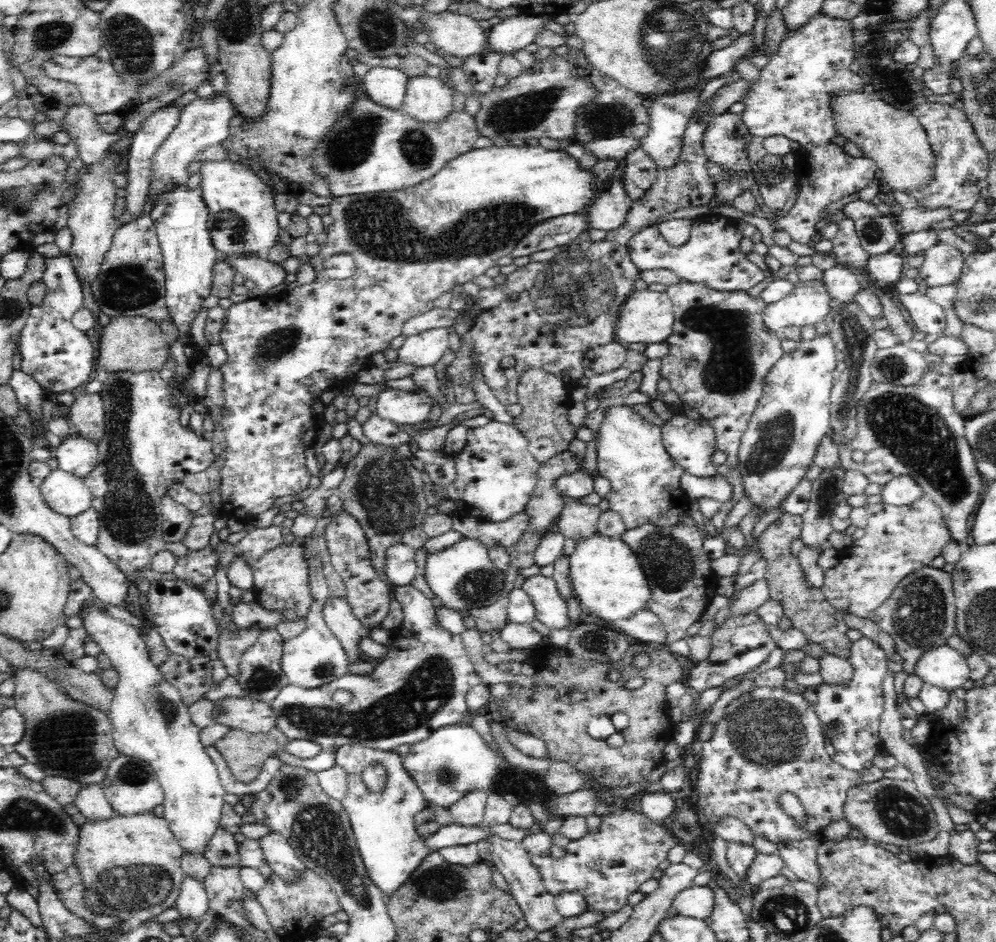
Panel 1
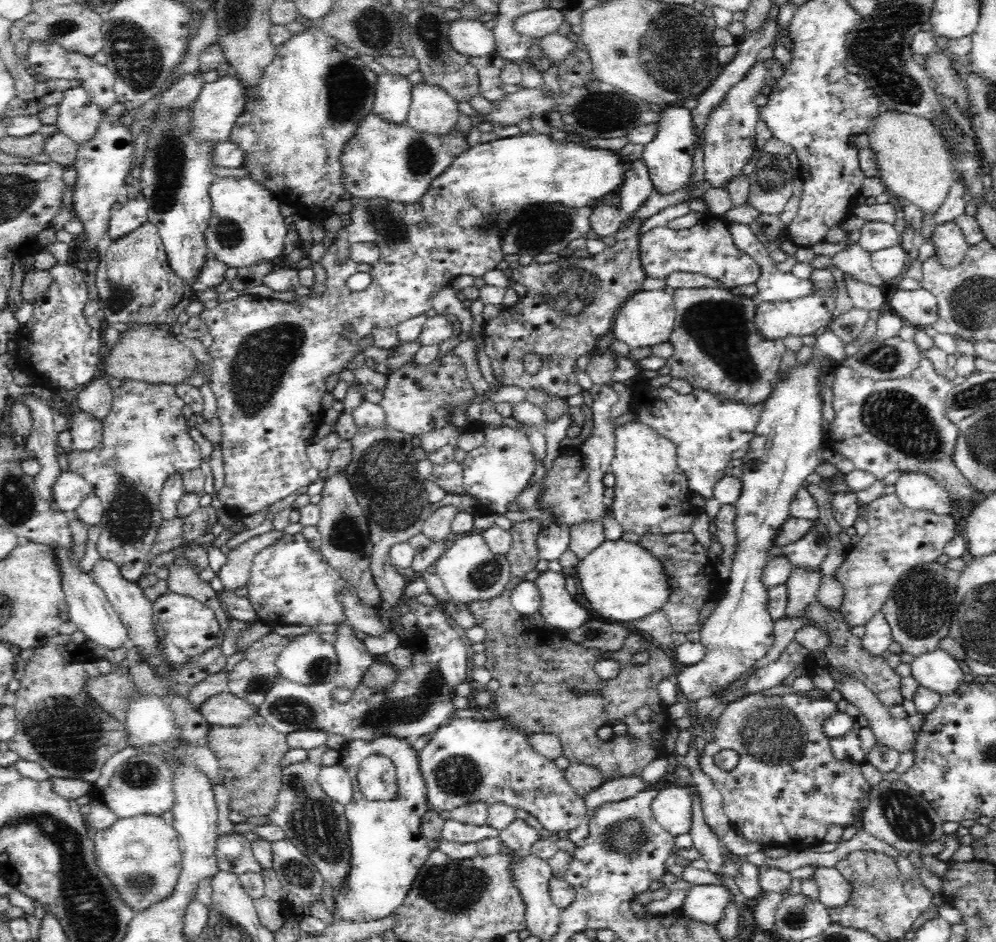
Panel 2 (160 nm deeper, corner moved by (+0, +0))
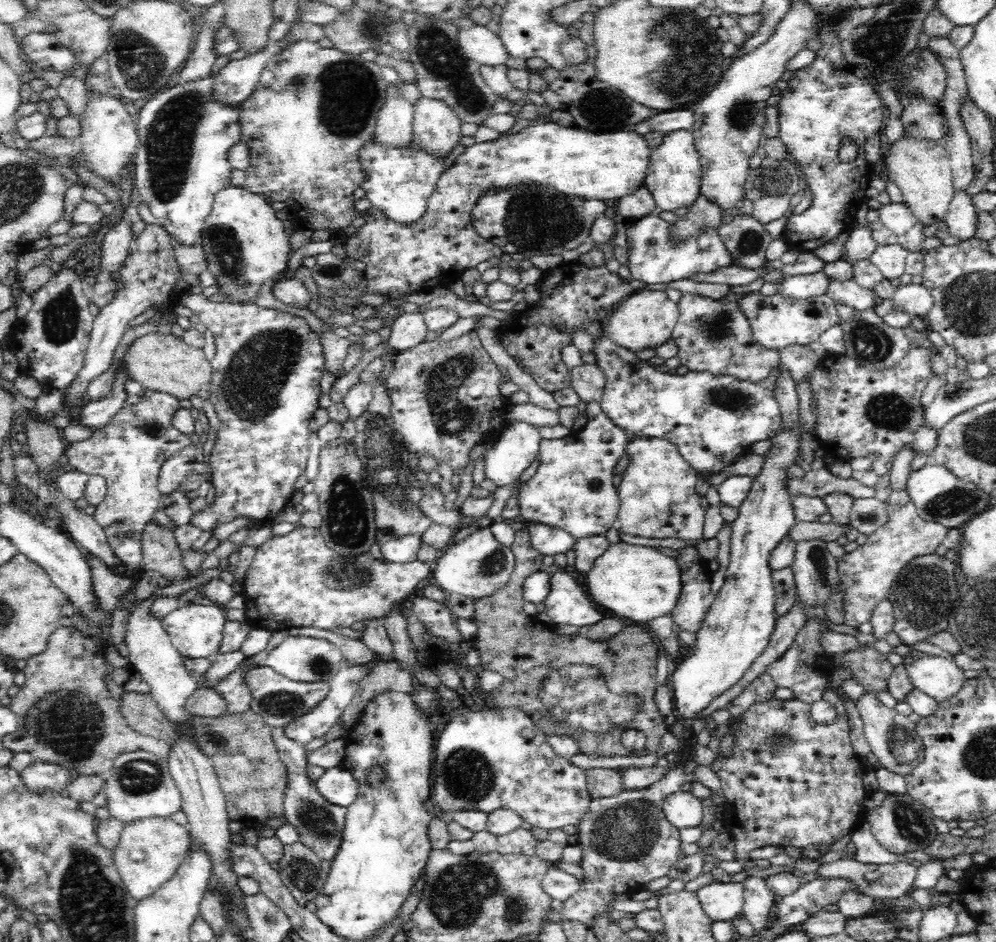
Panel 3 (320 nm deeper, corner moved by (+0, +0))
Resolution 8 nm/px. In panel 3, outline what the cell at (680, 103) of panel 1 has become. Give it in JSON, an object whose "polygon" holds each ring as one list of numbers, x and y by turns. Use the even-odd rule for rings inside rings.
{"polygon":[[674,130,664,134,664,142,652,150,643,186,653,194,657,210,664,212,689,207,700,196,700,155,691,130]]}

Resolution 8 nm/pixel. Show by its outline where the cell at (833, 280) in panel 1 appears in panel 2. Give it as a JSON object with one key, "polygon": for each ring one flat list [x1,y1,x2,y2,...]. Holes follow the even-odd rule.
{"polygon":[[860,243,846,245,844,250,831,258,831,264,842,270,845,274,852,275,861,283,883,288,884,279,876,272,871,263,871,254]]}

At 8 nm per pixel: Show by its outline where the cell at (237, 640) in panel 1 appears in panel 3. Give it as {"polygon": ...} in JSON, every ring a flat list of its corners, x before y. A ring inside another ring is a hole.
{"polygon":[[154,518,143,530,141,547,141,567,144,573,164,576,170,584,190,577,190,572,182,565,182,552,178,549,174,533,156,523]]}

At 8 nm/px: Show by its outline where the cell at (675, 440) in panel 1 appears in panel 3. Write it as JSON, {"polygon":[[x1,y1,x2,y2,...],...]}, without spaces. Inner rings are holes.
{"polygon":[[608,336,594,338,596,366,600,367,606,377,605,392,601,399,601,408,612,422,621,426,626,432,633,433,638,438,666,438,677,445,685,462,694,470,696,476,703,473,712,476,730,466,735,458,751,452,754,442,766,440,780,426,780,404,775,398,775,389,781,372,781,366,772,370,770,378,764,382,737,381,736,378,722,376,714,377,708,372,692,372,684,376,659,372,655,366,638,358,634,352,615,344]]}

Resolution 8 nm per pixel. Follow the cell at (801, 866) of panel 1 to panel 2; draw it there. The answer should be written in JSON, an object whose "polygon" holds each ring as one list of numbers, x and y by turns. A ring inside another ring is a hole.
{"polygon":[[819,867,813,875,819,888,819,901,828,908,844,906,852,894,852,885,834,867]]}

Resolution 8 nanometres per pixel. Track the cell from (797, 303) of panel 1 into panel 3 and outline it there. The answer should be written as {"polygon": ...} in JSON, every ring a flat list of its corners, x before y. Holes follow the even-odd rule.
{"polygon":[[760,291,742,295,737,301,740,310,747,316,756,342,768,350,783,350,786,346,807,346,819,341,820,334,839,325,836,301,826,293,805,299,795,299,775,293,764,296]]}

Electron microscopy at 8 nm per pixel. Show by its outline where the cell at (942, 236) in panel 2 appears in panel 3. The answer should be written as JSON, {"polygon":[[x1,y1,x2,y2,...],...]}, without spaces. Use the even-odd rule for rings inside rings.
{"polygon":[[960,189,953,194,953,199,943,221,948,226,951,236,965,241,976,234,978,212,972,201,972,196,968,194,966,189]]}

